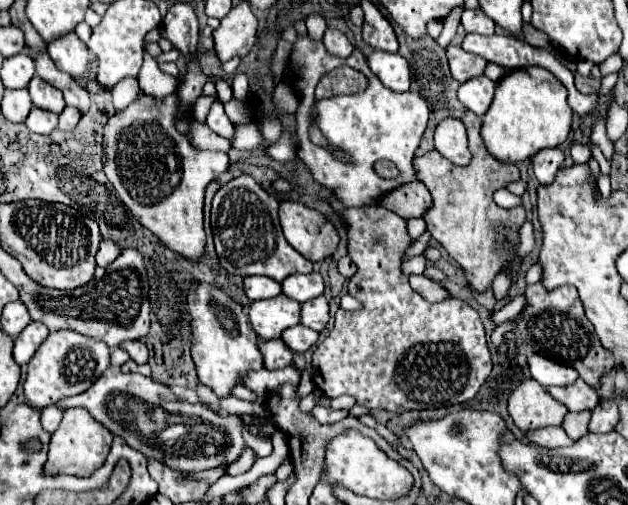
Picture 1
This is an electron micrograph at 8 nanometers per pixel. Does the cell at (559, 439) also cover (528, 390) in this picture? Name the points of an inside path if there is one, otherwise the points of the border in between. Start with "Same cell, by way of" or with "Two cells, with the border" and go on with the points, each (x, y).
Two cells, with the border (526, 433), (532, 430), (538, 430), (538, 428), (562, 425)

